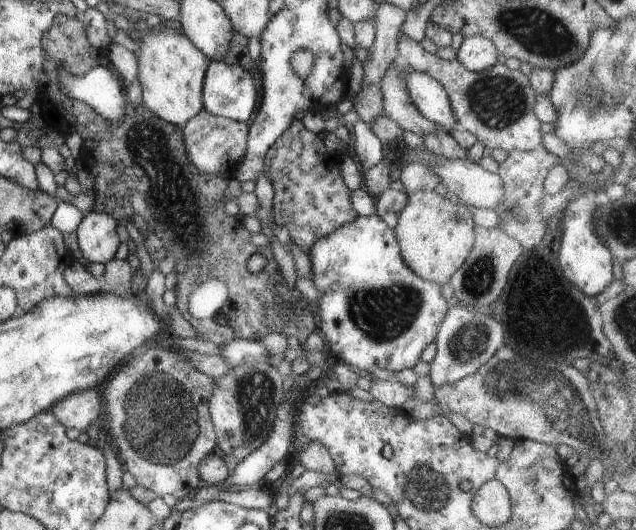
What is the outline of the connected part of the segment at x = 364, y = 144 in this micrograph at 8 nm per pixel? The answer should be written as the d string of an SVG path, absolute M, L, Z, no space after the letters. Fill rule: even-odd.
M358 120L353 124L355 137L355 157L362 167L362 171L374 168L383 160L383 142L371 131L368 123Z

